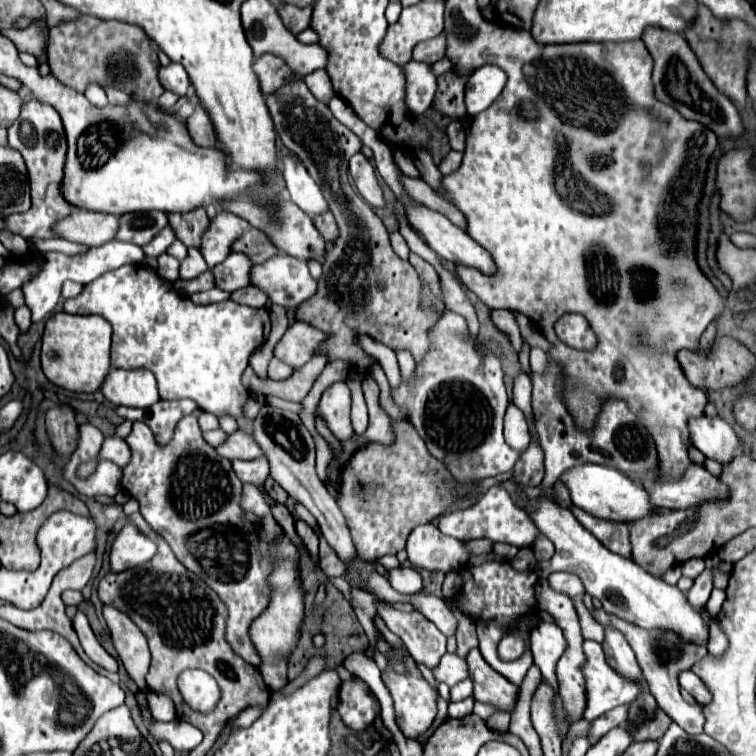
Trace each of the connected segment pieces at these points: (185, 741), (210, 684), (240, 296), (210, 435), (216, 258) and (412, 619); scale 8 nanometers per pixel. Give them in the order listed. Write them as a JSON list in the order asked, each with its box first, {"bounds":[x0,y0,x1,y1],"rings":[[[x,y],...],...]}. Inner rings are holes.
[{"bounds":[147,720,201,750],"rings":[[[151,720],[147,722],[149,734],[161,742],[169,742],[173,750],[193,750],[201,742],[201,730],[183,722],[183,720],[171,720],[171,722],[159,722]]]},{"bounds":[177,670,221,714],"rings":[[[183,670],[177,678],[177,684],[185,702],[203,714],[209,714],[221,698],[215,678],[203,670]]]},{"bounds":[231,286,267,308],"rings":[[[247,286],[243,290],[235,290],[231,294],[231,300],[237,304],[245,304],[251,308],[263,308],[267,304],[267,294],[263,294],[263,290],[255,290],[255,286]]]},{"bounds":[203,428,227,448],"rings":[[[219,428],[219,430],[209,430],[209,432],[203,432],[203,438],[205,438],[205,442],[207,442],[207,444],[211,444],[211,446],[215,448],[215,446],[219,446],[219,444],[223,444],[223,442],[225,442],[227,434]]]},{"bounds":[201,212,249,268],"rings":[[[217,212],[215,218],[209,220],[207,230],[201,236],[201,254],[209,268],[223,262],[231,254],[231,242],[249,228],[249,222],[231,214]]]},{"bounds":[373,594,447,668],"rings":[[[377,594],[373,596],[377,598],[375,602],[377,614],[385,622],[385,626],[403,640],[413,660],[425,664],[427,668],[435,668],[439,664],[439,658],[447,652],[445,650],[447,638],[443,636],[443,632],[423,614],[401,612],[391,604],[387,604],[385,600],[381,600]]]}]

